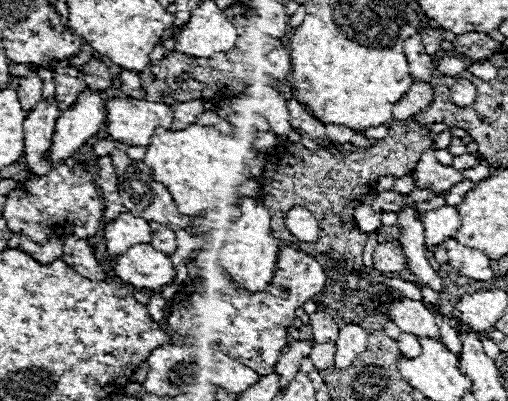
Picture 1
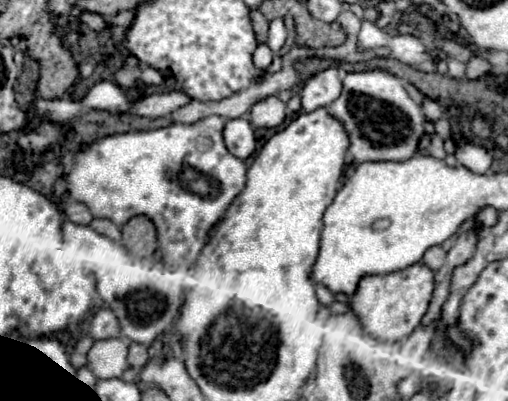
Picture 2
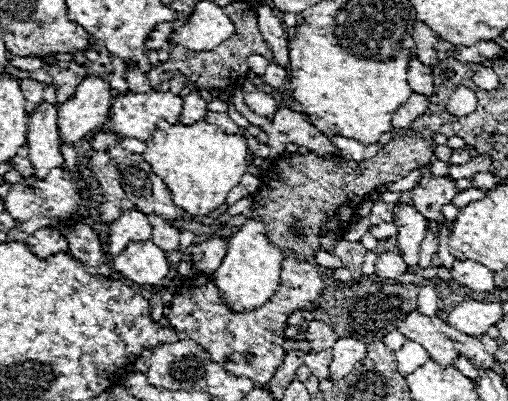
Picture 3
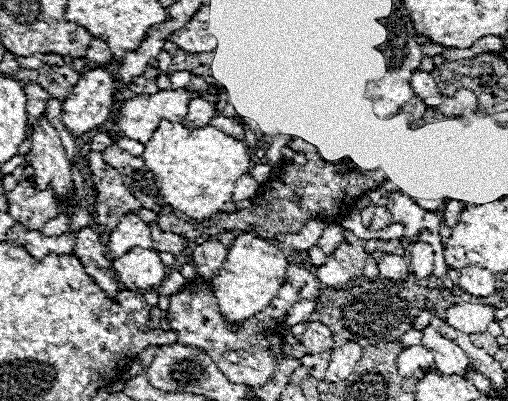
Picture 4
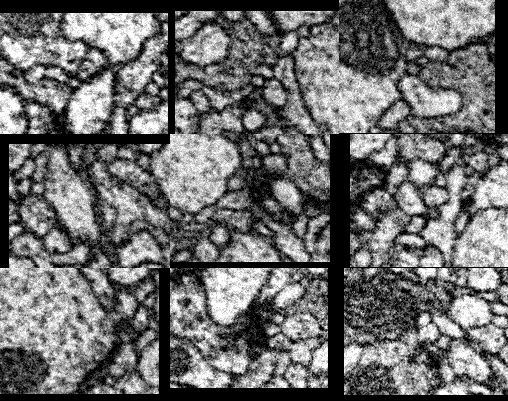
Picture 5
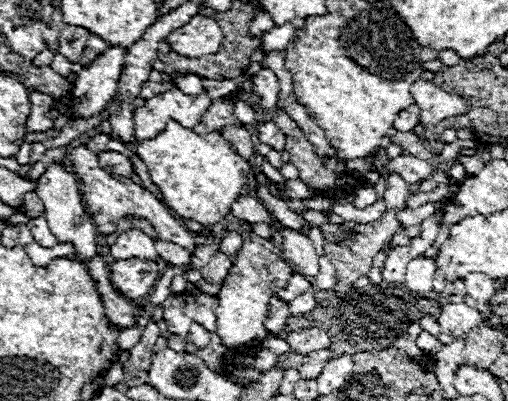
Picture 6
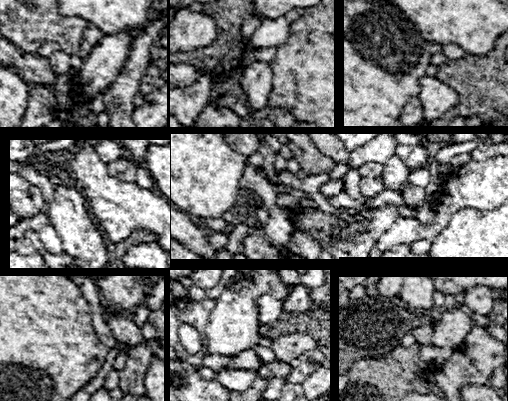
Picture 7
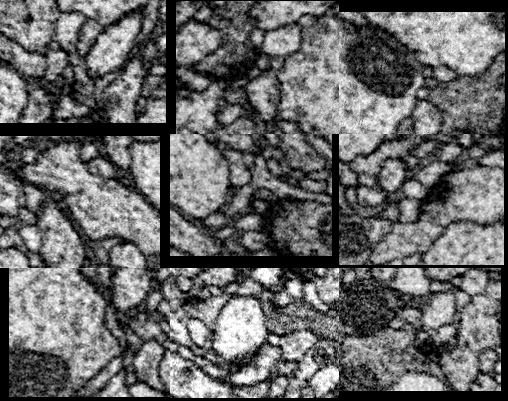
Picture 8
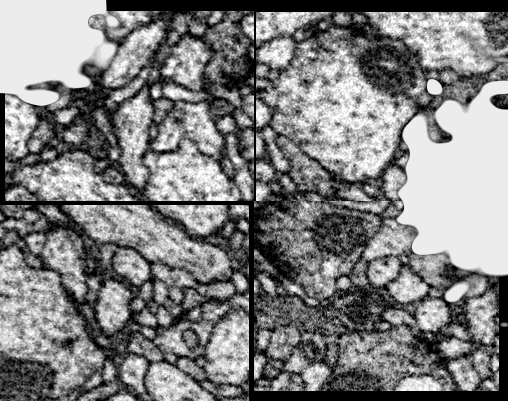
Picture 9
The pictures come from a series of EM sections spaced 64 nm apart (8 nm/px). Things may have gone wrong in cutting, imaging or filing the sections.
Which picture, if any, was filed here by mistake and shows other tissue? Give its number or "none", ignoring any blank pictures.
2

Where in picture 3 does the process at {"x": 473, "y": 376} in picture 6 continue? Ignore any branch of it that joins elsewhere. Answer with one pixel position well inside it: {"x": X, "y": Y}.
{"x": 417, "y": 327}

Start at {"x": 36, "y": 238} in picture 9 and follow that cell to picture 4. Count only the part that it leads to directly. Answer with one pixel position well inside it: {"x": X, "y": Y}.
{"x": 61, "y": 225}

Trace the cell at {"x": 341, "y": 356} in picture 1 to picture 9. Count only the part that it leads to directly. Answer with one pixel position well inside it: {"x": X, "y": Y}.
{"x": 316, "y": 375}

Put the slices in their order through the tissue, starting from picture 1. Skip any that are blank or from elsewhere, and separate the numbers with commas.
1, 3, 4, 5, 6, 7, 8, 9

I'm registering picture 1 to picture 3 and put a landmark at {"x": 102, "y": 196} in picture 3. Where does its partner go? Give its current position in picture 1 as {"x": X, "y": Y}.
{"x": 101, "y": 203}

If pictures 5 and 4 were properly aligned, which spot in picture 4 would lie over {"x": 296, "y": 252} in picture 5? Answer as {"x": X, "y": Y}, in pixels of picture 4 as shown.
{"x": 305, "y": 258}

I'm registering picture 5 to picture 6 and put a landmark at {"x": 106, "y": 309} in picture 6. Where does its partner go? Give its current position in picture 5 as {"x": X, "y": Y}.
{"x": 95, "y": 302}

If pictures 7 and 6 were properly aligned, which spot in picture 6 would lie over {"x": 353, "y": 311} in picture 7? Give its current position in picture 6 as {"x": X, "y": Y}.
{"x": 354, "y": 302}

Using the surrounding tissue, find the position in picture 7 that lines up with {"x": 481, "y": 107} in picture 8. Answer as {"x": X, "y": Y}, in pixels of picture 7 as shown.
{"x": 489, "y": 87}

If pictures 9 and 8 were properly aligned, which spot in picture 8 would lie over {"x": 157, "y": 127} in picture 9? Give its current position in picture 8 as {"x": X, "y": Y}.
{"x": 149, "y": 106}

